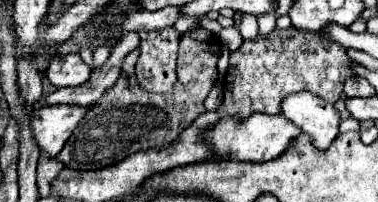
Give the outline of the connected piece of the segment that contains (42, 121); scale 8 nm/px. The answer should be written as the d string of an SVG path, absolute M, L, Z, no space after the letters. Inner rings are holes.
M54 105L34 109L30 115L30 129L40 147L40 151L56 157L64 143L68 141L74 127L84 117L86 107L70 107L70 105Z

